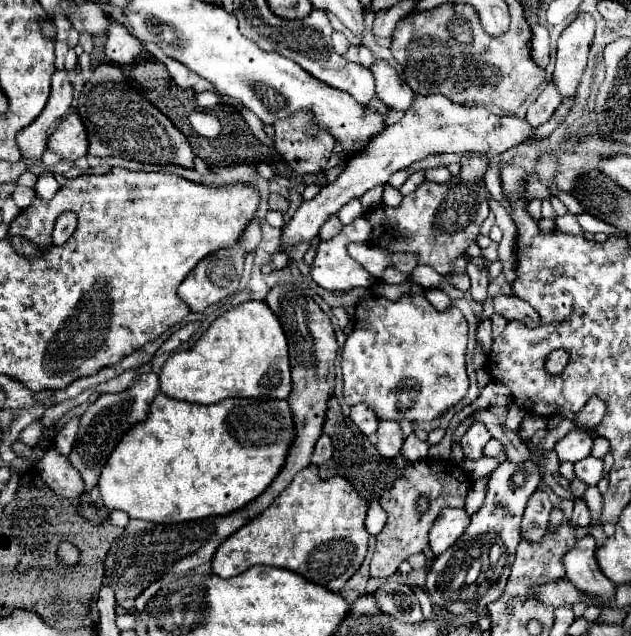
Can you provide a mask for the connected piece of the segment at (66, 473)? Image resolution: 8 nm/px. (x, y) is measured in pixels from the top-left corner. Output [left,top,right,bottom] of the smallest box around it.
[38,445,84,499]

